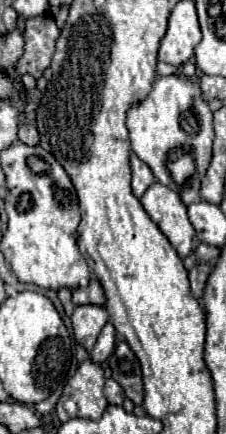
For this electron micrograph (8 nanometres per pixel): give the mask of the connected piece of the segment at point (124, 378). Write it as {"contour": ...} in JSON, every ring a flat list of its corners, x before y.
{"contour":[[125,341,119,343,111,353,109,367,113,371,113,379,123,387,125,397,129,397,135,405,141,405,143,403,141,365]]}

